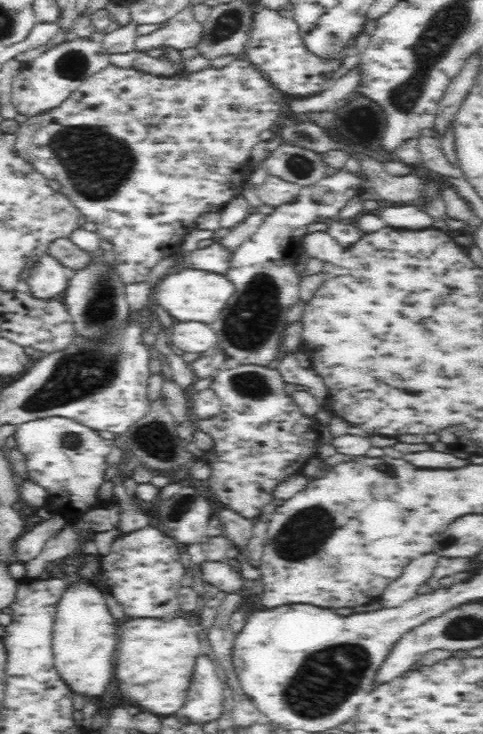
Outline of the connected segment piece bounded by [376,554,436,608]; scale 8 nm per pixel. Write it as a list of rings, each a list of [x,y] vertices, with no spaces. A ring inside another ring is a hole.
[[[424,554],[424,556],[408,562],[404,566],[402,574],[396,580],[386,584],[386,588],[376,598],[376,604],[380,608],[392,608],[392,606],[400,606],[402,602],[414,598],[418,592],[418,586],[430,576],[430,570],[434,564],[436,564],[434,554]]]

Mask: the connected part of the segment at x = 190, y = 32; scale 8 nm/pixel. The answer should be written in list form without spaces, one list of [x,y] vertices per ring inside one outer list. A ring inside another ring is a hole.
[[[184,7],[174,13],[172,18],[164,21],[164,26],[158,32],[136,36],[135,51],[144,53],[164,47],[171,47],[177,51],[186,50],[198,45],[203,32],[203,23],[193,17],[190,7]]]

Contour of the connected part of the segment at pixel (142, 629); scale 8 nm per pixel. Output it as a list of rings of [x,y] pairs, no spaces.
[[[136,618],[118,626],[114,680],[118,692],[132,704],[160,716],[172,716],[184,706],[194,656],[200,653],[196,630],[184,618]]]

